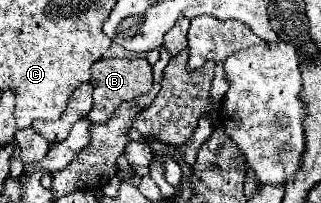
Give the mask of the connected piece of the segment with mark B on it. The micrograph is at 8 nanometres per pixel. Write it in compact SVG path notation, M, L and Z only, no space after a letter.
M144 56L132 60L98 60L92 66L92 80L94 86L94 108L88 114L88 120L94 124L106 124L110 116L116 112L118 104L134 100L140 94L146 94L152 88L152 66L146 62Z

